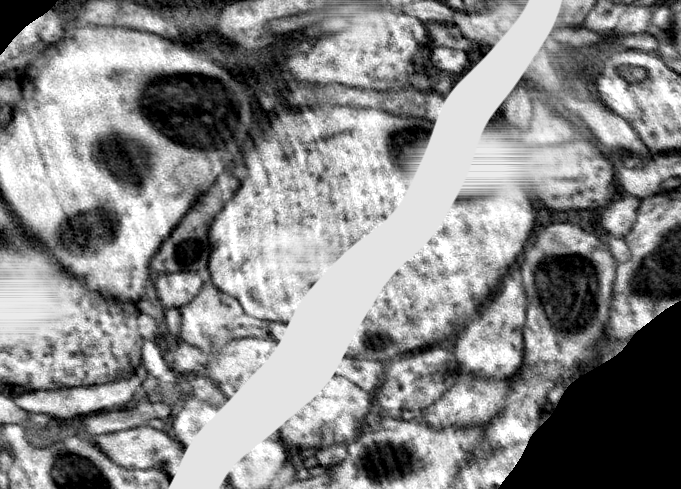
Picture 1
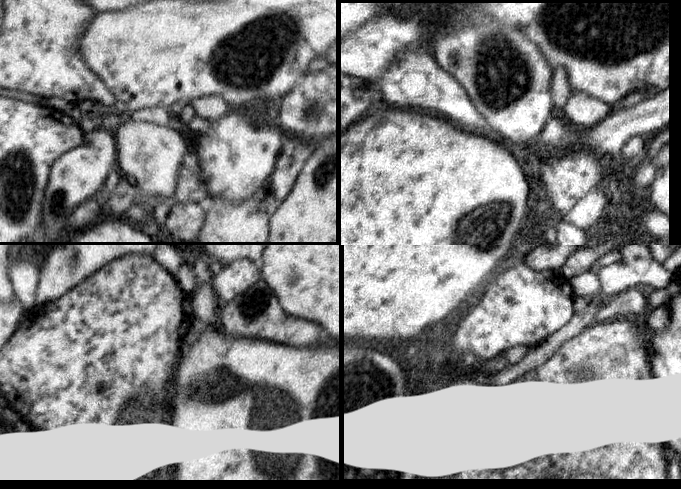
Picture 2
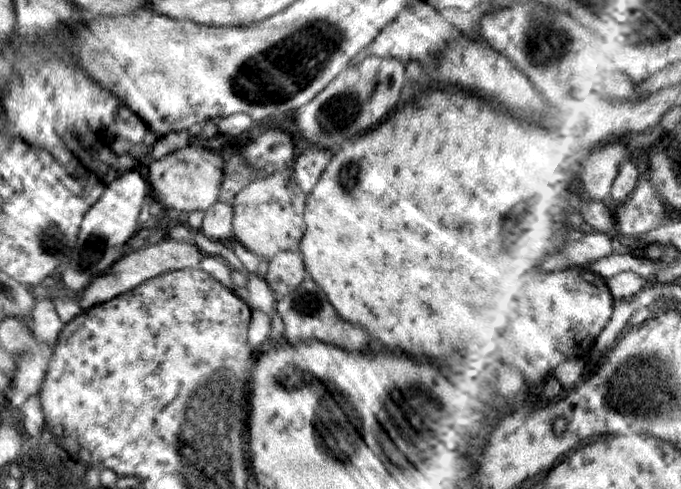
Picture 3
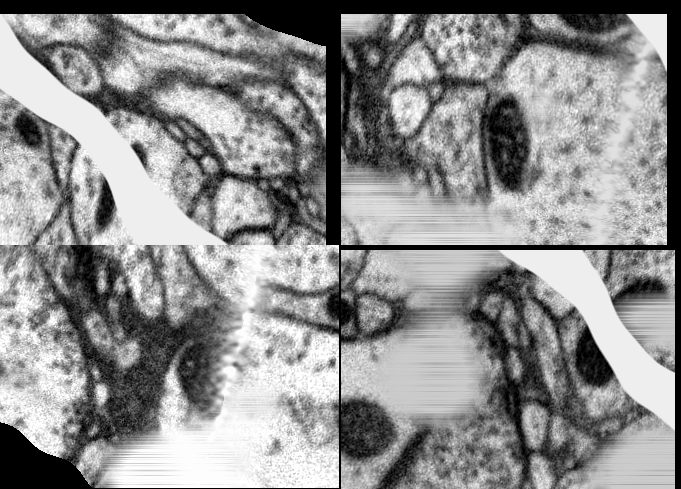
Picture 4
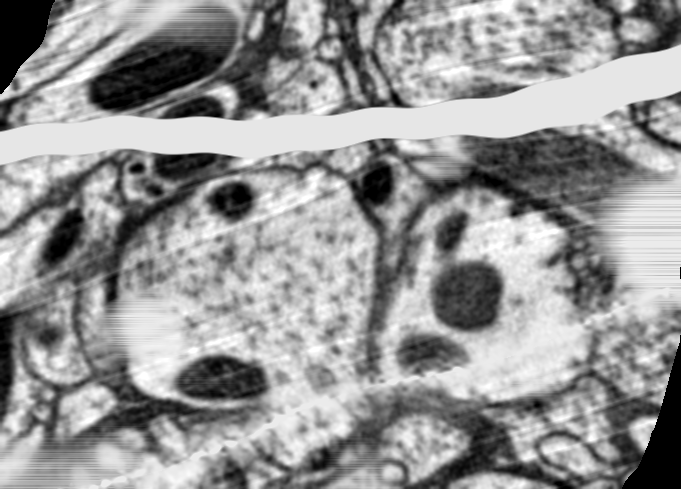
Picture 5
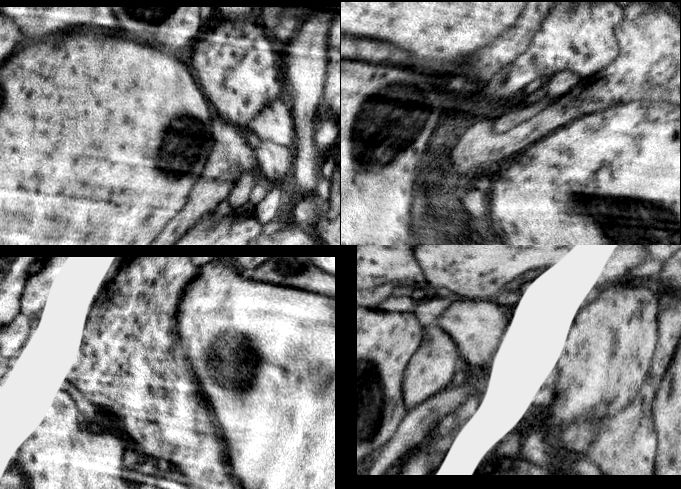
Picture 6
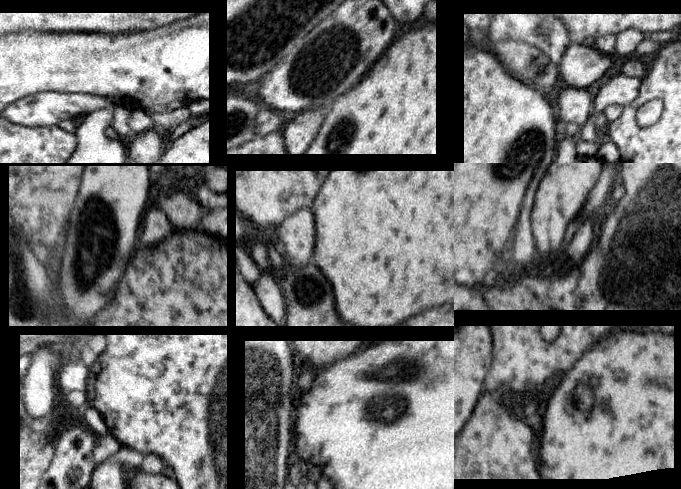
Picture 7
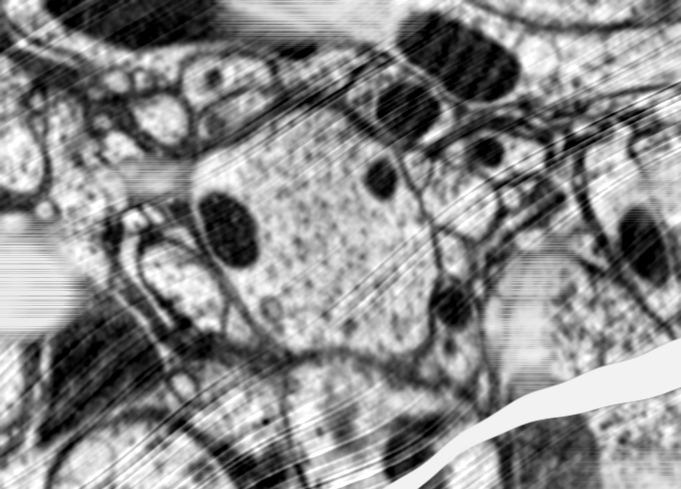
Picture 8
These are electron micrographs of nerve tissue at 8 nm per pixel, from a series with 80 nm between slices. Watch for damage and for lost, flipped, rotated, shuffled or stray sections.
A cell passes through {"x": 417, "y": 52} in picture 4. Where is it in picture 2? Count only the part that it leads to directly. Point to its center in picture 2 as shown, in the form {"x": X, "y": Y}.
{"x": 587, "y": 213}

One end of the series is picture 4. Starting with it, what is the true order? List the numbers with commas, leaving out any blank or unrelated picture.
4, 6, 1, 2, 3, 5, 8, 7

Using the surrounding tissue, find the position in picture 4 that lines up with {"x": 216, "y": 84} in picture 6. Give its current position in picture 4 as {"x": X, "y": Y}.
{"x": 488, "y": 48}

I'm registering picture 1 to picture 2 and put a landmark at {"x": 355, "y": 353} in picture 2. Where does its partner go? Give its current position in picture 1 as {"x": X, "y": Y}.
{"x": 235, "y": 143}

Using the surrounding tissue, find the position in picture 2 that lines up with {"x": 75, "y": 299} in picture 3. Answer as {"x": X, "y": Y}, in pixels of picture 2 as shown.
{"x": 34, "y": 280}

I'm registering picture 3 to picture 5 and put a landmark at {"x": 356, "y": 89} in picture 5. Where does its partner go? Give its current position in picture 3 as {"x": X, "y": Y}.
{"x": 248, "y": 260}

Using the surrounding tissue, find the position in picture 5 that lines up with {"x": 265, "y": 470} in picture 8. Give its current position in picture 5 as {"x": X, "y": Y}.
{"x": 482, "y": 440}

